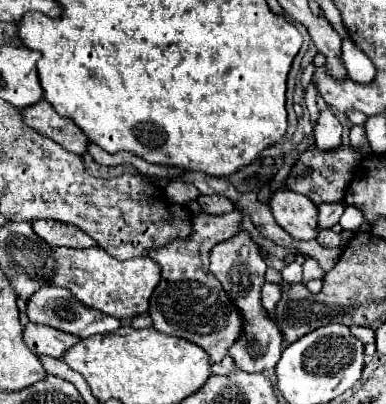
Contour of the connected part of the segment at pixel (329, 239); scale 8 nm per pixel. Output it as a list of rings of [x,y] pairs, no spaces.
[[[323,229],[317,237],[317,243],[321,243],[323,247],[339,247],[341,245],[341,235],[333,233],[331,229]]]

